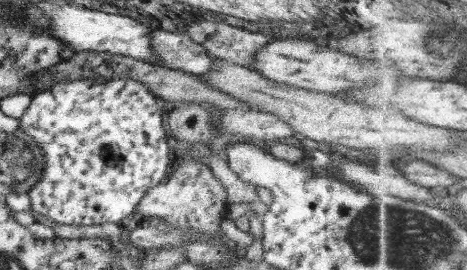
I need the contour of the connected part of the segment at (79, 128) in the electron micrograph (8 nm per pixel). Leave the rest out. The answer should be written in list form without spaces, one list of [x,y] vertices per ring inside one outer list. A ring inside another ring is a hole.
[[[130,78],[105,82],[89,79],[60,82],[31,96],[25,112],[18,119],[19,128],[40,149],[43,165],[38,182],[27,191],[30,210],[53,222],[70,225],[118,223],[134,213],[141,197],[168,171],[168,143],[162,128],[162,113],[150,90]]]

